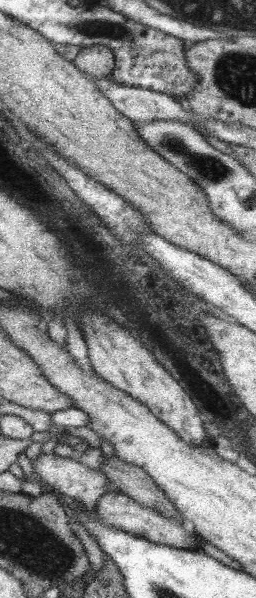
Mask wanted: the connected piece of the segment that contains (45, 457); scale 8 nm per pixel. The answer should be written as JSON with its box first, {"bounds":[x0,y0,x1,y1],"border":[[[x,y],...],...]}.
{"bounds":[31,450,107,509],"border":[[[45,450],[31,461],[33,475],[59,493],[78,500],[84,508],[93,509],[105,489],[107,478],[78,461]]]}

